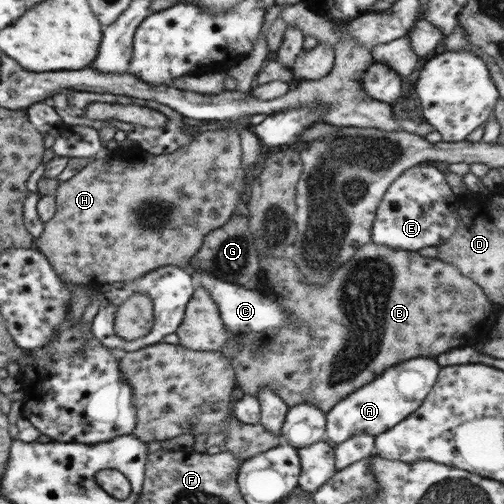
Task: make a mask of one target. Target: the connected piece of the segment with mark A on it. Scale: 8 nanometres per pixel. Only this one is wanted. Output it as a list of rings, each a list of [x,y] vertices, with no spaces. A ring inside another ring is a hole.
[[[420,356],[387,368],[372,382],[348,394],[326,413],[326,439],[338,444],[358,433],[376,436],[396,426],[424,402],[436,384],[440,369],[435,358]]]

